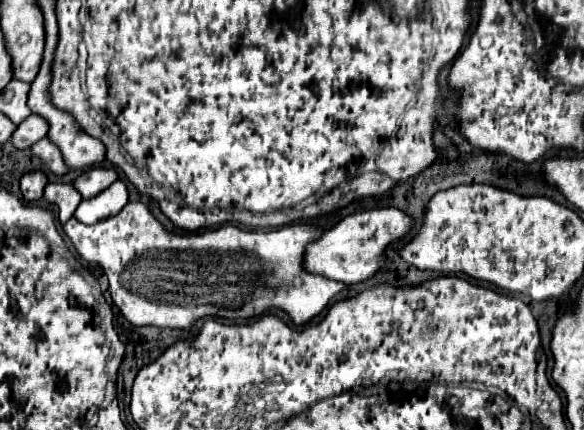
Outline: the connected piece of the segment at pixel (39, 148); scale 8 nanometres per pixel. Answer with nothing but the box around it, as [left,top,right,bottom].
[31,137,69,175]

